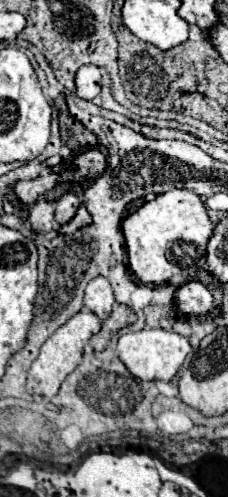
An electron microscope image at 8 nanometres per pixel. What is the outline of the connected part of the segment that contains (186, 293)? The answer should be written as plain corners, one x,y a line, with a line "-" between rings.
192,280
176,292
176,302
178,302
180,312
200,316
200,314
206,314
212,308
212,294
206,286

